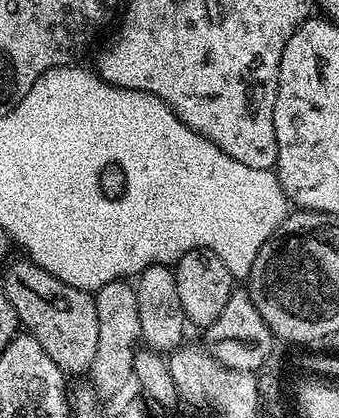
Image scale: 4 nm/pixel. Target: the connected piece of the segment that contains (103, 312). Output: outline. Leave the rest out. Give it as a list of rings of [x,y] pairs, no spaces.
[[[112,280],[94,295],[99,320],[99,337],[95,358],[89,371],[90,383],[98,397],[105,400],[117,395],[133,377],[133,358],[141,330],[136,287],[128,281]]]

